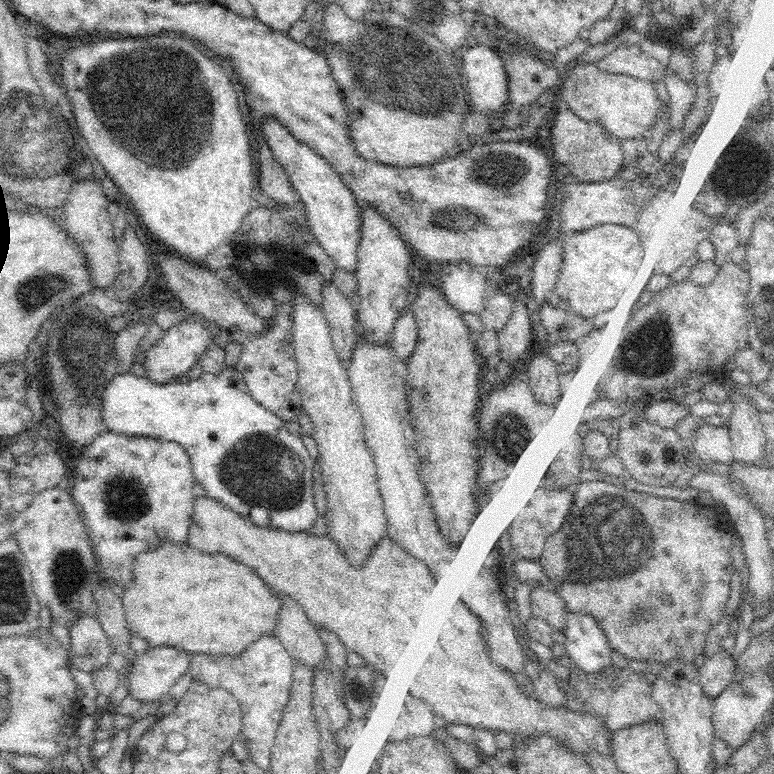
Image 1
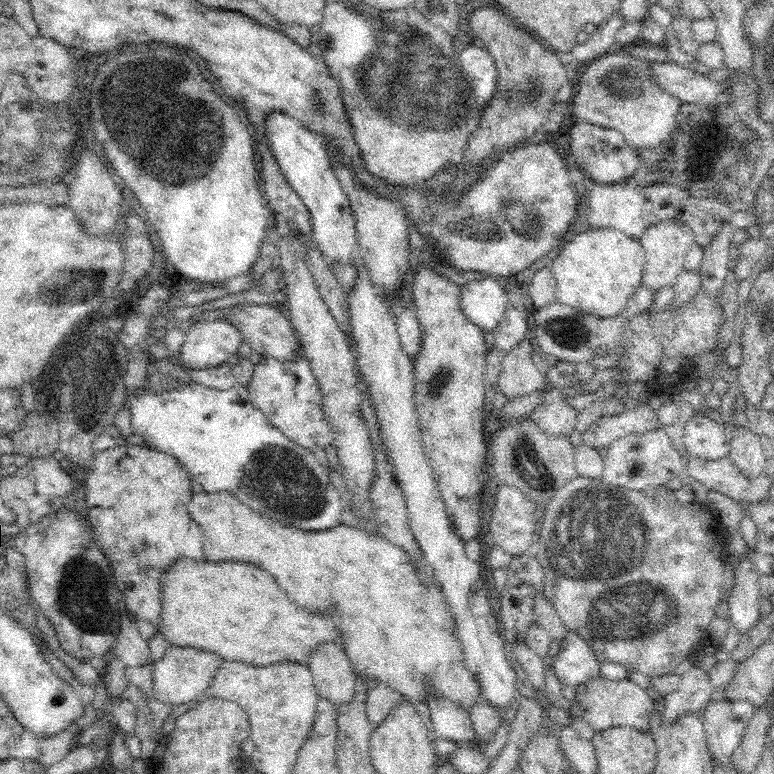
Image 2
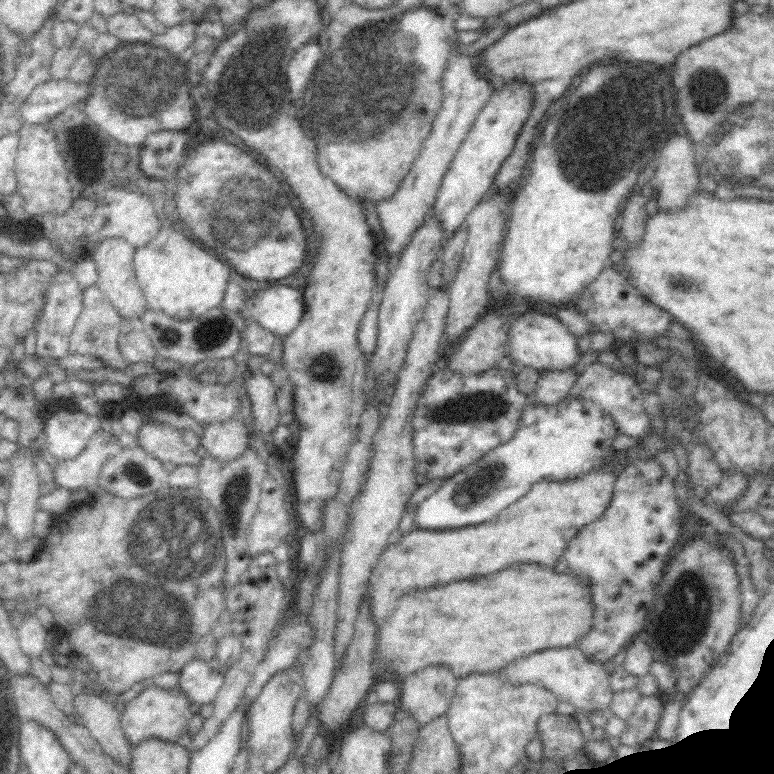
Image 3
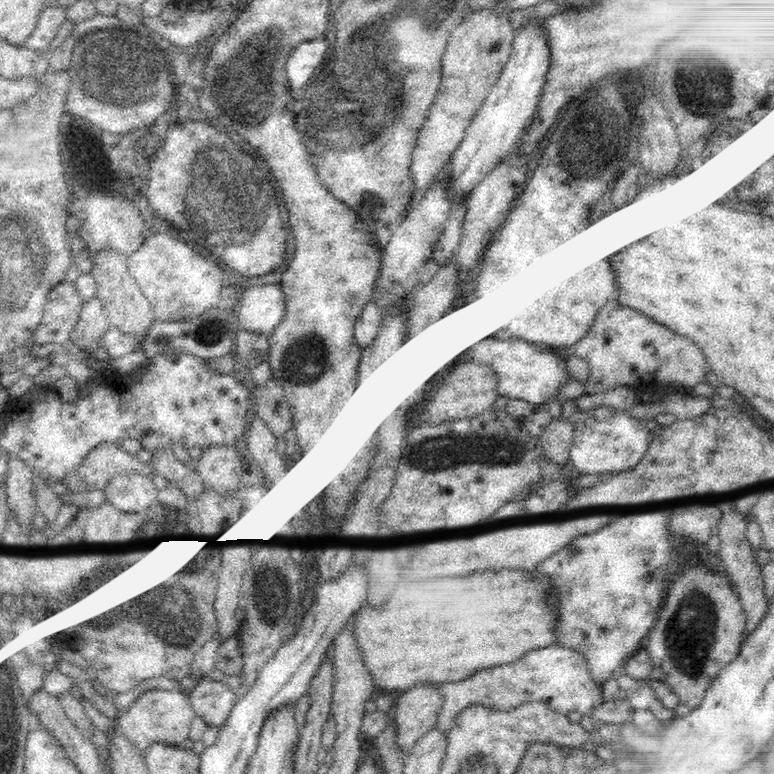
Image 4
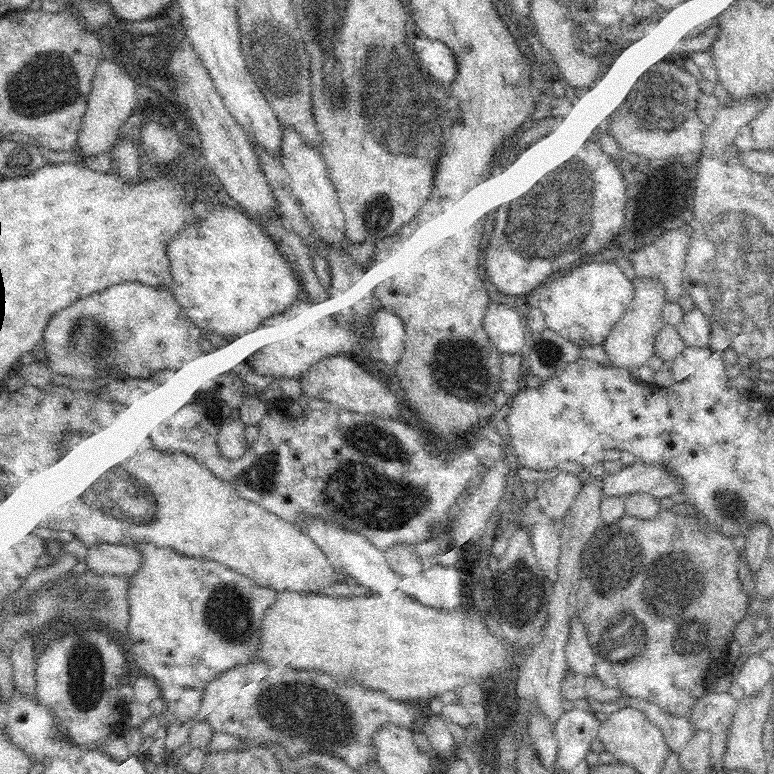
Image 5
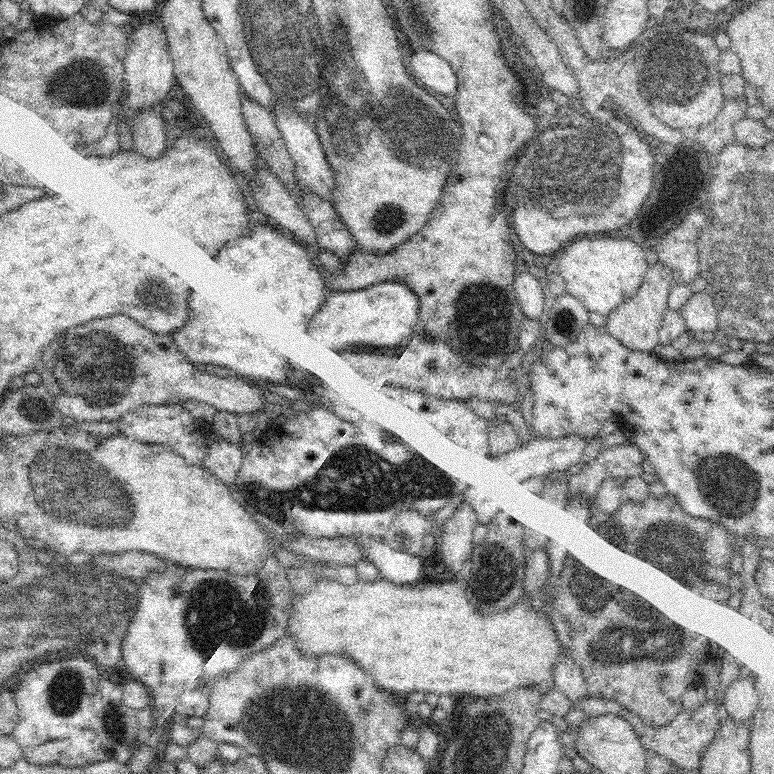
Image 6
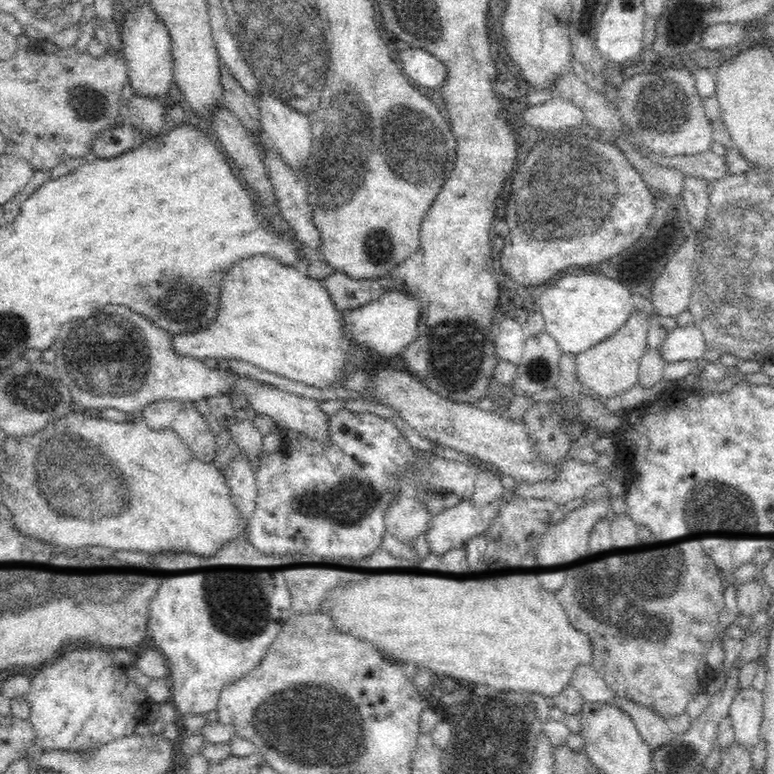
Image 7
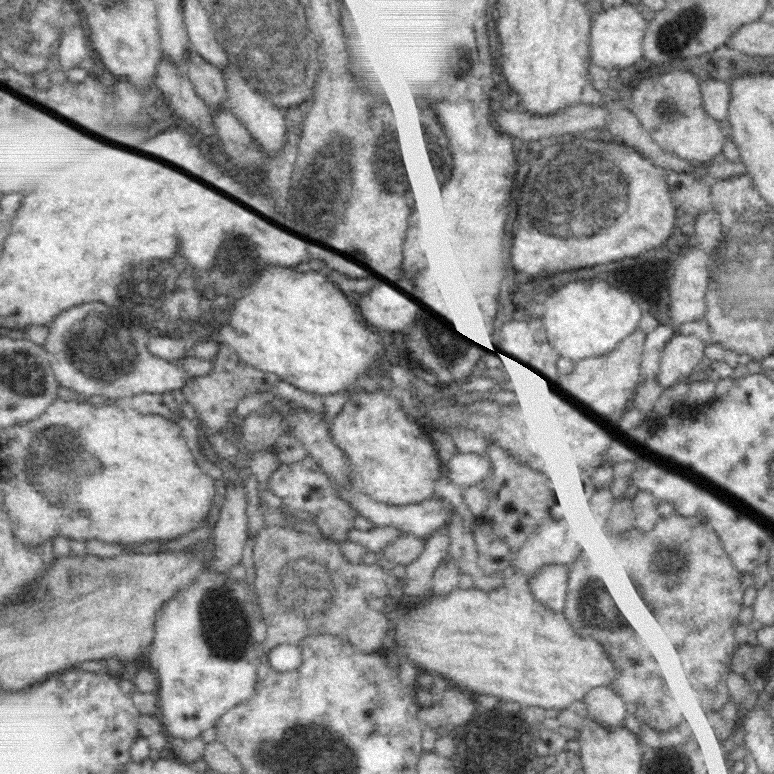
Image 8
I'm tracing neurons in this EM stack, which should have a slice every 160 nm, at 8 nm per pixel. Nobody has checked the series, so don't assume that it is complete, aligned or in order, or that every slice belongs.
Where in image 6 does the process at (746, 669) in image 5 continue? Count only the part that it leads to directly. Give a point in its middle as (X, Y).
(741, 698)

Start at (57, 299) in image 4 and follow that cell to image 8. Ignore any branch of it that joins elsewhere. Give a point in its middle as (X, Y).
(683, 352)

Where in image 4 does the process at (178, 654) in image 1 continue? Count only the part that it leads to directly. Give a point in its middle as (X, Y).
(561, 675)

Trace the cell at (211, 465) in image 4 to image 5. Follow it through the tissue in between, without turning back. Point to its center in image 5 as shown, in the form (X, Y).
(556, 492)

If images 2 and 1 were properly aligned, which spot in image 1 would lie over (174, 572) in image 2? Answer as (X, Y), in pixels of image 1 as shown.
(166, 568)

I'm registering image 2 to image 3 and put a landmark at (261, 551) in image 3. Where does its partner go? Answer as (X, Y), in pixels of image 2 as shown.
(512, 551)

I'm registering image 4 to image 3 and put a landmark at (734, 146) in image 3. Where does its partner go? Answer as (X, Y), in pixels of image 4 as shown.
(725, 138)

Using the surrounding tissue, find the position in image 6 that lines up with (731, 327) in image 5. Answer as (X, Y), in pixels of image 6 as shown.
(744, 300)

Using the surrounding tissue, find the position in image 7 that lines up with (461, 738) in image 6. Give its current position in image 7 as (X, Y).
(468, 719)

